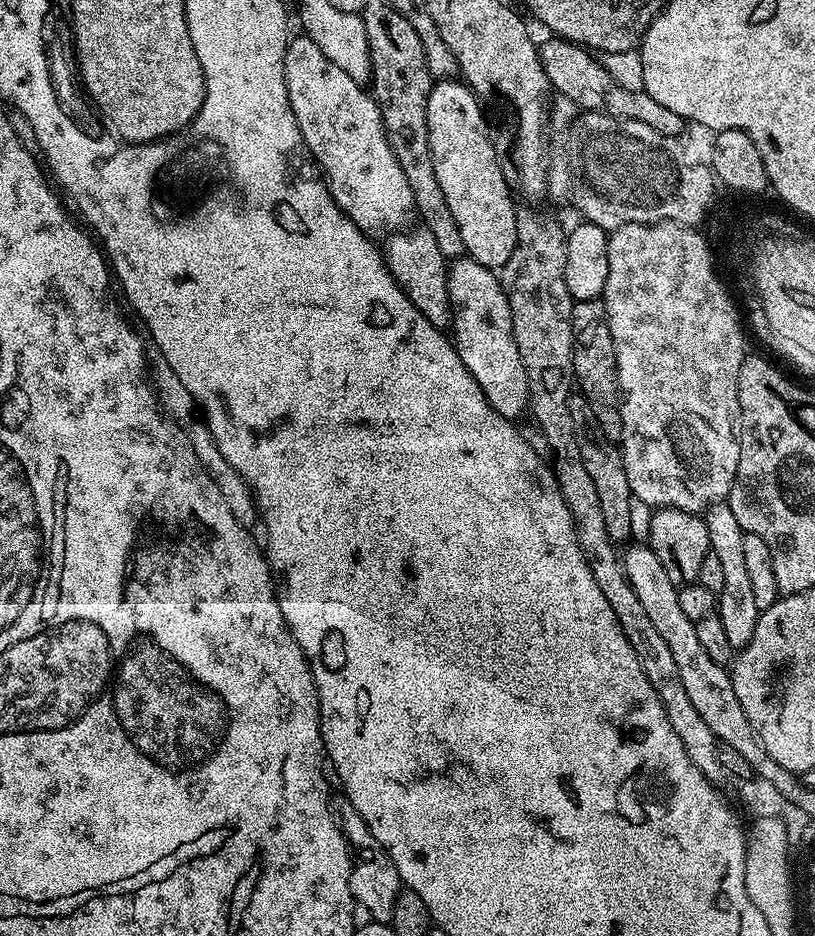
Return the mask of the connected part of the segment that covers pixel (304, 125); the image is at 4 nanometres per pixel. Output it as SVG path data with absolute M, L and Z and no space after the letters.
M303 34L297 36L297 40L296 37L289 39L288 49L284 51L284 73L286 74L286 90L290 98L290 110L294 110L294 118L298 122L298 130L302 130L306 146L311 150L316 163L319 164L320 171L328 182L328 189L334 198L334 202L352 219L354 226L358 226L366 233L375 234L375 232L382 231L383 228L392 228L388 230L407 229L413 223L411 220L414 220L416 210L414 194L410 194L410 182L406 182L406 174L402 174L402 166L398 166L398 158L394 158L394 150L390 150L390 142L386 138L382 114L380 113L380 107L376 105L375 96L372 95L365 85L354 82L354 78L350 78L350 74L346 74L346 70L334 66L334 62L330 62L330 58L326 58L326 54L322 54L322 50L318 50L318 46L314 46L314 42L310 37Z

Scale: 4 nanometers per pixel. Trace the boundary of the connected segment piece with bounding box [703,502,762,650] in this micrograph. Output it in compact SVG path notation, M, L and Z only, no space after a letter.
M727 502L711 504L703 513L706 522L706 534L710 534L710 551L718 554L722 565L723 585L718 593L718 614L722 618L722 627L726 629L730 646L733 650L743 650L754 638L754 626L758 626L758 618L762 609L754 602L752 583L744 564L742 538L744 531L738 526L738 518L734 518L734 510L730 510Z

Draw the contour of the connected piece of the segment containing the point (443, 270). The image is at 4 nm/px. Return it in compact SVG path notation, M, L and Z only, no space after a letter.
M416 226L403 234L389 236L392 237L388 240L388 252L386 248L386 263L396 279L396 285L407 294L410 302L414 302L414 306L418 306L418 310L435 328L447 329L452 323L452 306L448 300L450 264L442 250L438 250L434 234L430 234L430 230L423 226Z

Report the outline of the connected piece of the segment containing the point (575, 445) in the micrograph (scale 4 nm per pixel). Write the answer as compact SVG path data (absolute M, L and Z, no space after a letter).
M517 207L516 210L516 245L514 254L498 272L501 286L509 298L510 313L513 314L513 334L517 342L518 353L526 368L529 379L530 415L536 419L548 448L556 461L551 461L552 473L556 475L558 486L562 490L562 498L572 515L576 527L578 546L586 558L586 566L590 566L590 574L594 576L598 588L605 595L610 608L618 618L626 642L634 650L638 662L642 666L642 674L646 674L646 682L654 686L662 706L666 710L666 718L670 718L670 726L674 734L682 742L686 754L690 754L690 762L702 770L702 774L714 786L726 776L726 765L720 760L720 744L710 728L703 722L701 715L694 710L682 679L679 677L677 663L670 654L670 648L651 623L649 614L643 609L633 588L624 573L623 559L618 558L617 545L606 534L606 522L602 518L602 506L598 503L598 490L594 490L594 481L586 471L580 457L580 441L576 432L576 420L572 417L572 404L568 399L574 393L574 377L572 375L572 305L574 303L570 290L566 286L566 232L560 229L556 220L547 220L540 212L532 208Z

